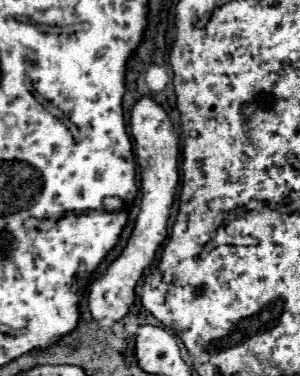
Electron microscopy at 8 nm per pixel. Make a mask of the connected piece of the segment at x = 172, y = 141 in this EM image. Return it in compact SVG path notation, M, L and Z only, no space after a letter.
M144 95L134 103L130 115L130 131L134 135L134 149L142 175L142 203L126 247L110 263L104 275L92 281L88 289L88 309L94 319L120 321L128 313L128 307L134 301L136 281L142 277L144 269L154 261L156 249L166 239L166 217L170 215L170 207L178 185L178 137L174 133L168 113L152 97Z

